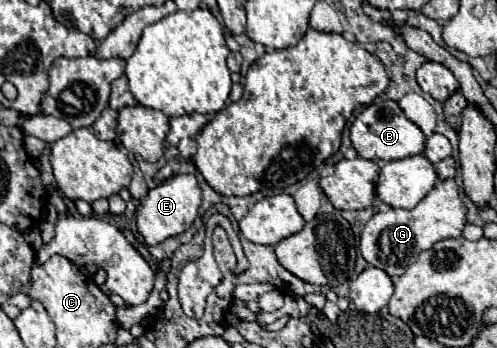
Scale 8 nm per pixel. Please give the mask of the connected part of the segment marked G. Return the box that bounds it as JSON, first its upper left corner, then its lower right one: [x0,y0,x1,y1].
[360,180,466,278]

